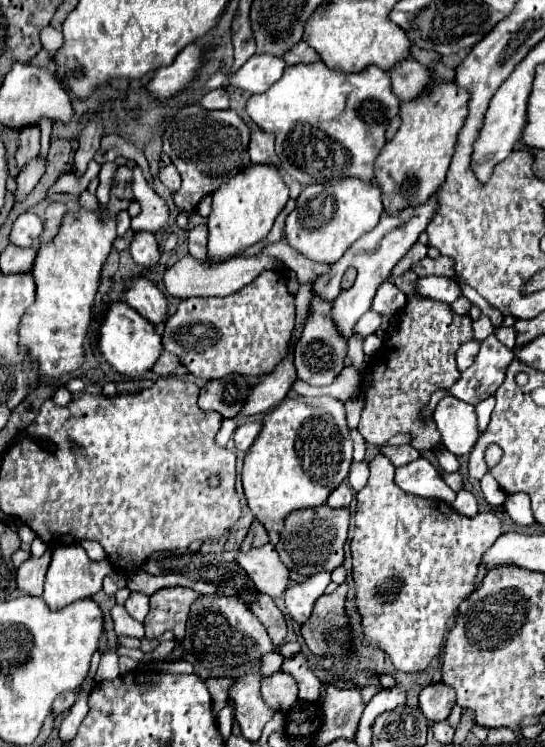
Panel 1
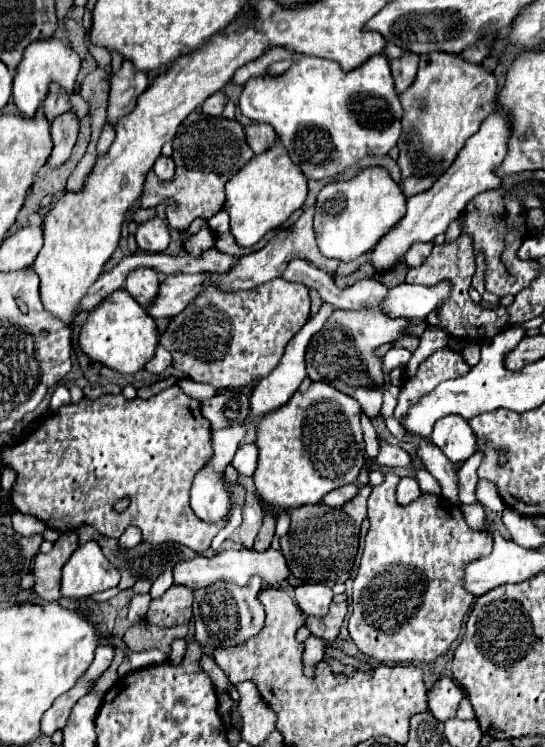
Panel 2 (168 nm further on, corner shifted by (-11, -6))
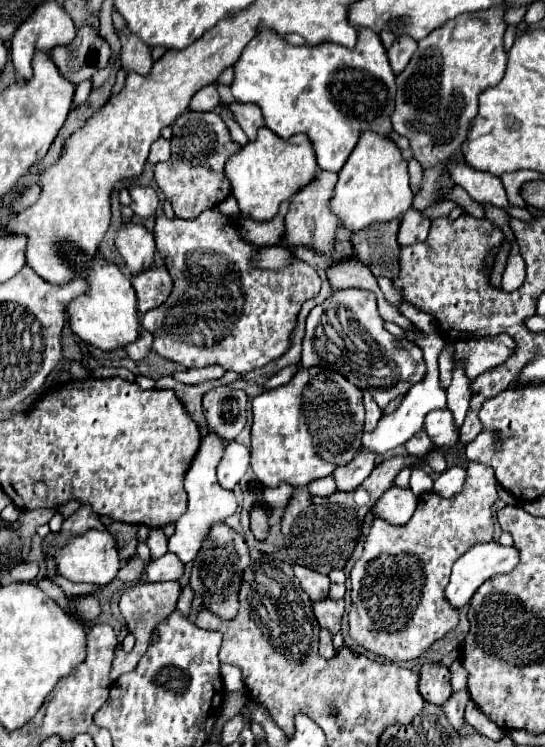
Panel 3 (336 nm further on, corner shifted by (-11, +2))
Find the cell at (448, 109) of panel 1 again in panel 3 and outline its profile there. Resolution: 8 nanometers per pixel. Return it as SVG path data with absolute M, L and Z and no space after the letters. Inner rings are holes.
M500 5L450 19L418 41L410 63L396 77L398 93L392 129L408 137L412 155L420 161L422 169L446 161L460 149L468 125L476 117L478 95L504 77L508 63L502 43L504 31L504 7Z

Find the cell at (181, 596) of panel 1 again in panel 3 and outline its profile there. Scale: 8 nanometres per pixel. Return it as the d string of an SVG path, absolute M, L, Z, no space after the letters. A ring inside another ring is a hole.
M176 581L172 583L138 583L134 587L128 587L120 599L120 611L126 619L126 625L130 629L130 633L134 635L136 642L130 653L122 652L122 648L116 648L112 669L110 671L110 679L116 681L120 675L130 672L136 667L140 657L146 653L148 641L150 641L150 633L156 627L156 623L160 619L164 619L164 615L170 615L176 609L176 601L180 595L180 585Z

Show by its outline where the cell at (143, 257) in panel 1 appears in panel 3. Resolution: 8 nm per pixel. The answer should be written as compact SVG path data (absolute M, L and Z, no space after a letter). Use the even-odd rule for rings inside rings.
M128 185L128 193L132 197L132 209L140 219L146 217L154 217L156 215L156 207L158 207L158 197L156 191L152 187L144 187L144 185Z

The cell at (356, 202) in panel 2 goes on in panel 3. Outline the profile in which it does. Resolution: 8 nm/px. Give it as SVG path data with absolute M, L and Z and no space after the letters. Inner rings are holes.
M364 131L338 173L338 183L330 201L336 217L350 233L356 233L372 223L384 223L404 215L412 207L412 199L414 195L408 185L408 161L402 157L400 147L390 137L376 131Z

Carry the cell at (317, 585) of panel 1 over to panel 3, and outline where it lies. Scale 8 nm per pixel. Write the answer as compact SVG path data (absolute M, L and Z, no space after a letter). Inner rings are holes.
M294 565L294 571L296 571L300 585L310 595L312 601L320 601L320 599L328 597L328 587L330 587L328 575L322 575L322 573L308 569L308 567L302 567L302 565Z

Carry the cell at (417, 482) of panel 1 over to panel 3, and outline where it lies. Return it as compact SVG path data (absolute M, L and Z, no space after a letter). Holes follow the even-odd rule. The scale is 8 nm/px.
M392 487L388 493L382 495L382 499L372 507L372 515L388 521L390 525L406 525L410 517L414 515L414 509L418 505L418 497L412 495L410 489Z

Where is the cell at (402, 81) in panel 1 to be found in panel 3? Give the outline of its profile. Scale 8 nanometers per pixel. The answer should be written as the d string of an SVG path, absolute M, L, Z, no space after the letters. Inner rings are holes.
M402 35L402 37L398 37L398 39L392 43L392 47L388 49L388 59L390 59L392 71L394 71L396 75L408 65L408 61L410 61L412 55L414 55L414 51L416 51L416 41L414 41L412 37L408 37L408 35Z

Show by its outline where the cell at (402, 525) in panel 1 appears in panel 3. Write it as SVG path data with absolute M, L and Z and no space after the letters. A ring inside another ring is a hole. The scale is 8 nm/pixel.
M470 461L462 491L450 499L436 497L436 493L424 493L408 525L392 527L382 519L374 519L364 541L362 557L350 571L350 637L360 647L388 661L412 661L458 625L458 611L448 607L444 587L448 585L450 569L458 557L476 543L492 541L492 505L498 499L494 489L494 471L488 465ZM364 613L384 613L392 615L392 619L372 619L364 629Z

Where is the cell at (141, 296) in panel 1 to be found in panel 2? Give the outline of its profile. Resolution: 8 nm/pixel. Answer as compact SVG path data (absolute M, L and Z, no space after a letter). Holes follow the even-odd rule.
M140 267L140 269L136 269L136 271L130 271L124 289L126 289L142 307L150 307L150 305L154 303L154 299L158 297L160 279L158 279L158 275L156 275L154 269L150 269L150 267Z

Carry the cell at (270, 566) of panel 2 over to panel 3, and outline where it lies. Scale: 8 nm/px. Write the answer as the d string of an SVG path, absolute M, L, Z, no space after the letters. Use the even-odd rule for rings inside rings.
M166 553L160 559L150 561L144 569L148 581L176 581L182 577L182 573L184 573L184 565L172 553Z

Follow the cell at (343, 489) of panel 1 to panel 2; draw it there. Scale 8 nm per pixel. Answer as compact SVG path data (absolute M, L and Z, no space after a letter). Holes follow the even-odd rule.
M350 483L350 485L344 485L344 487L338 487L338 489L330 491L328 495L324 495L322 501L324 501L328 507L342 507L342 505L346 505L356 493L358 493L356 483Z

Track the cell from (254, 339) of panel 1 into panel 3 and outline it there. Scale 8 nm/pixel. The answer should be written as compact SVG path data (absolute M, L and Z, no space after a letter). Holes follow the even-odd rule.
M208 209L198 219L180 219L158 215L154 225L156 249L166 261L166 269L174 281L170 297L156 309L142 317L142 327L154 335L152 349L170 361L184 365L186 369L198 369L208 365L222 365L228 371L240 375L264 367L270 361L282 357L290 349L290 333L296 327L296 317L304 301L312 299L320 291L318 273L304 261L292 259L286 269L260 269L252 265L252 259L260 251L258 245L248 243L238 229L240 221L228 217L220 209Z

